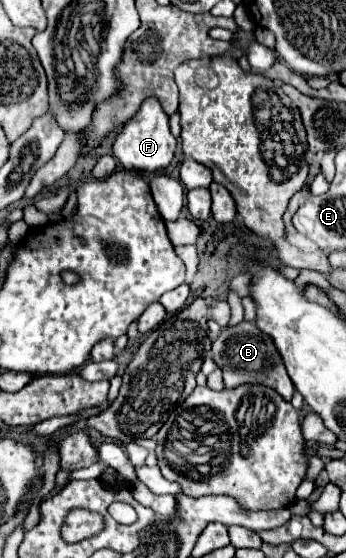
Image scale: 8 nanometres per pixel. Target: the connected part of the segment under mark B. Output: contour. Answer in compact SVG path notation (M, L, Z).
M244 320L234 328L222 330L218 340L212 344L212 358L218 364L218 368L222 368L222 372L224 372L226 388L234 388L238 384L260 382L260 384L274 388L278 394L282 394L282 398L286 398L286 400L292 398L294 384L290 382L286 368L282 366L282 358L280 358L278 350L274 350L270 338L266 338L266 334L262 334L254 326L254 322Z

